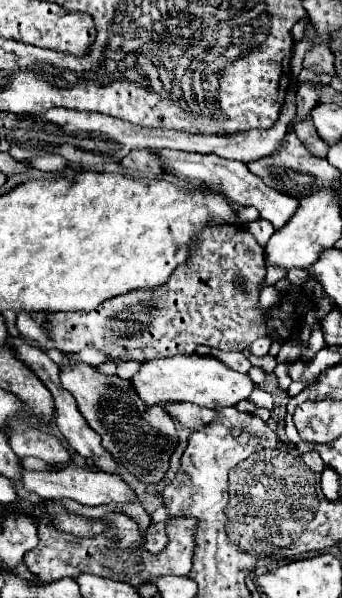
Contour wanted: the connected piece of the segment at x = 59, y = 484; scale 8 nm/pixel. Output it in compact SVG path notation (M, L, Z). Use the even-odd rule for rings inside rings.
M73 464L65 466L63 470L45 470L45 472L23 470L21 486L27 492L33 492L33 494L41 496L43 500L71 498L71 500L75 500L79 504L85 504L85 506L99 506L99 504L113 504L113 502L131 502L135 498L133 490L119 476L105 474L105 472L91 472L87 468L79 468L79 466L73 466Z

